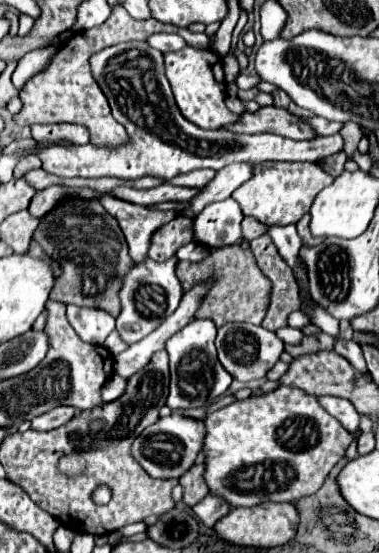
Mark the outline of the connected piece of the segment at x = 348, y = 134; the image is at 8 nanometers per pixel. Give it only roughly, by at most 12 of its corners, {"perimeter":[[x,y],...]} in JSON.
{"perimeter":[[347,122],[339,132],[351,159],[363,137],[360,125]]}

